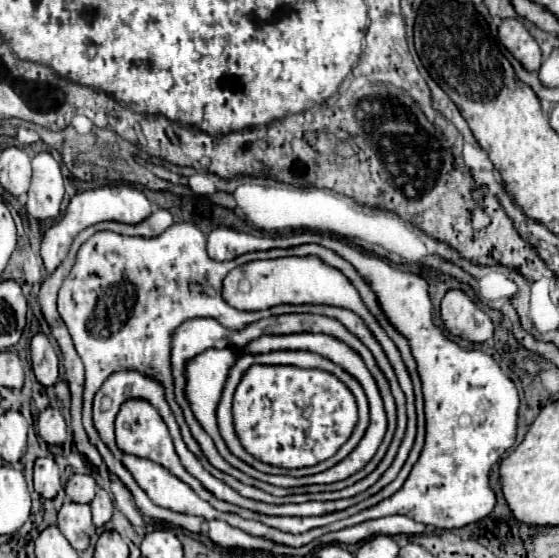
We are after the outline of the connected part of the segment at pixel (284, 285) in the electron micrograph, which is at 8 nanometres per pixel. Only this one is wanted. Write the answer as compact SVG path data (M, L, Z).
M315 255L251 261L247 265L235 267L223 281L223 297L231 307L241 309L241 311L261 311L261 309L269 309L269 307L275 307L275 305L283 305L283 303L337 305L337 307L351 309L351 311L355 311L357 315L363 317L363 321L367 323L367 327L371 329L375 339L381 343L381 347L383 347L389 363L393 365L395 373L401 375L401 363L403 363L401 353L395 347L395 343L389 339L389 335L385 335L385 331L377 323L377 319L369 313L369 309L365 307L359 291L353 287L353 283L345 275L341 275L339 269L327 265L323 259L319 259Z

